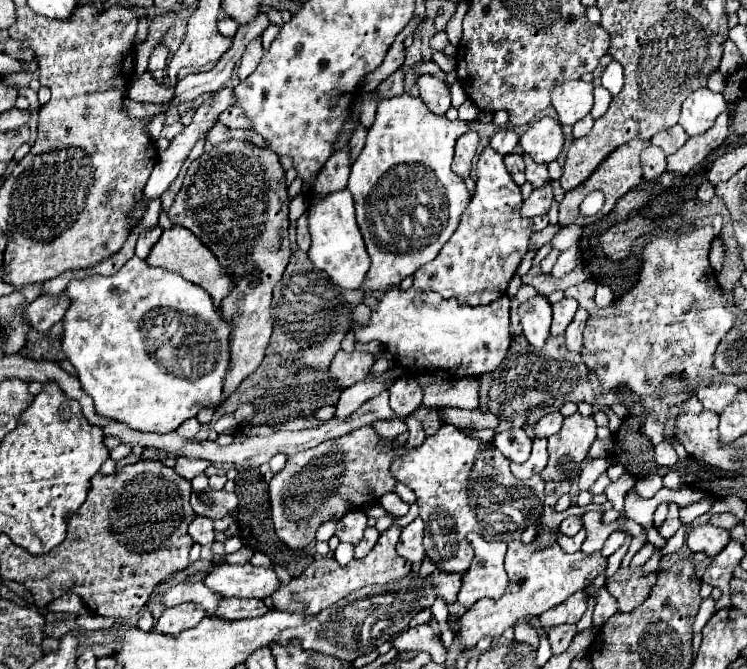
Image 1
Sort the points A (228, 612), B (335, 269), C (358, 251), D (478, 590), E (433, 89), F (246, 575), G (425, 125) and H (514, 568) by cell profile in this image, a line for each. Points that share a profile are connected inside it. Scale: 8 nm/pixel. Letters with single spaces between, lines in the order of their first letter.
A
B C
D
E
F
G
H

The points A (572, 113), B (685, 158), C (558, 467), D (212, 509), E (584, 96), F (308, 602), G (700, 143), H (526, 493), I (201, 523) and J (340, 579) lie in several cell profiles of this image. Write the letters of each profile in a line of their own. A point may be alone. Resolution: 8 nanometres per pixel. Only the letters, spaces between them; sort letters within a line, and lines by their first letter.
A E
B G
C
D
F J
H
I

